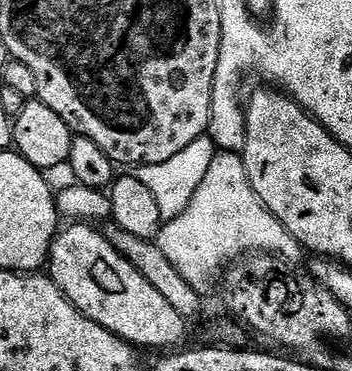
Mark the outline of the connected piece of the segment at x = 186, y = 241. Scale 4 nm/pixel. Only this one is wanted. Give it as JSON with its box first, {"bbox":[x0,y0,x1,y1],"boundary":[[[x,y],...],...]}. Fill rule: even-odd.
{"bbox":[156,163,304,291],"boundary":[[[215,163],[208,167],[208,175],[204,175],[204,181],[196,187],[196,195],[192,195],[186,210],[165,222],[158,230],[156,240],[168,263],[172,263],[172,267],[199,291],[207,291],[213,285],[215,288],[227,266],[251,251],[280,257],[290,263],[304,253],[284,223],[280,223],[257,195],[250,192],[248,171],[241,163]]]}

